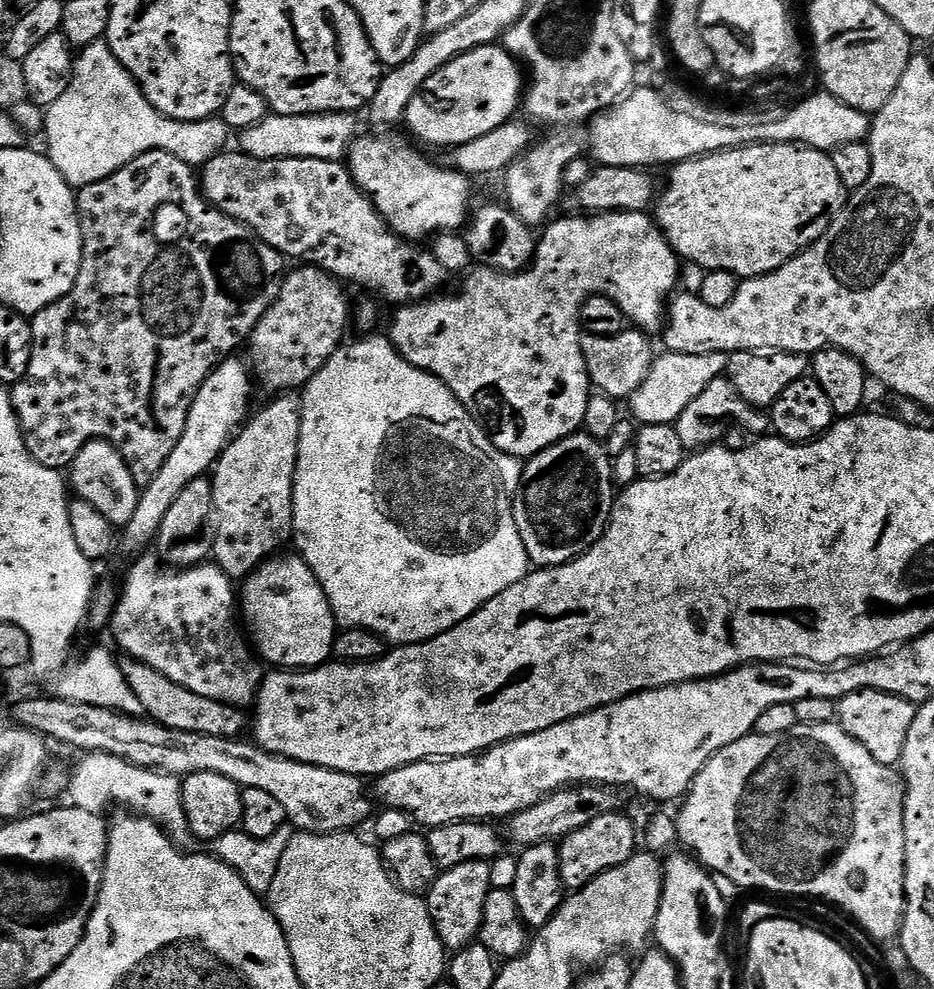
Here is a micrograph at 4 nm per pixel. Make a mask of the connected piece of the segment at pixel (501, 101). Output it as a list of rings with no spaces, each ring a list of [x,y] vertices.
[[[499,43],[487,44],[454,58],[454,62],[442,66],[438,74],[430,74],[422,90],[410,102],[406,113],[407,131],[417,141],[425,140],[428,144],[437,144],[440,148],[451,150],[460,144],[474,142],[474,138],[482,138],[482,134],[490,134],[490,130],[498,130],[498,126],[517,115],[516,107],[519,104],[521,107],[526,84],[520,81],[520,72],[522,68],[516,57]]]

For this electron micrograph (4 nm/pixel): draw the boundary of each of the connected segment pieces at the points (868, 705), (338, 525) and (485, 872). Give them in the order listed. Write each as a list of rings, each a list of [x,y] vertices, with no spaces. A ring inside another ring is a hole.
[[[862,690],[838,701],[838,723],[846,734],[850,734],[850,738],[854,738],[854,742],[862,742],[862,747],[877,762],[890,768],[904,759],[906,734],[910,734],[910,726],[914,726],[916,710],[917,705],[911,704],[906,698],[878,690]]]
[[[387,335],[368,336],[365,340],[356,340],[353,344],[348,342],[341,346],[330,358],[330,362],[326,362],[326,366],[322,366],[322,370],[318,370],[318,374],[314,374],[312,381],[304,385],[302,389],[302,399],[300,400],[300,441],[298,442],[296,477],[294,478],[294,490],[292,491],[294,544],[300,547],[298,549],[299,555],[310,566],[310,570],[314,570],[314,574],[330,602],[332,612],[336,616],[337,625],[341,629],[365,628],[376,636],[383,636],[385,641],[392,646],[421,644],[423,640],[433,640],[438,634],[458,626],[463,620],[473,616],[483,604],[490,602],[490,598],[502,594],[502,590],[514,586],[514,582],[518,582],[524,576],[527,576],[530,571],[530,565],[526,554],[526,546],[522,546],[522,534],[518,534],[518,522],[514,522],[514,501],[516,501],[516,492],[520,489],[521,471],[521,461],[515,456],[508,456],[502,450],[498,450],[498,446],[492,444],[492,438],[488,435],[484,425],[465,408],[464,403],[437,376],[418,370],[410,362],[403,360],[400,357],[399,350],[392,345],[392,341],[388,339]]]
[[[487,860],[462,862],[462,866],[443,869],[437,875],[436,880],[432,883],[430,890],[426,894],[426,903],[434,930],[449,953],[455,954],[461,952],[462,949],[469,948],[471,944],[477,943],[480,935],[480,927],[482,926],[482,914],[486,910],[486,898],[492,889],[492,883],[490,882],[490,863]]]

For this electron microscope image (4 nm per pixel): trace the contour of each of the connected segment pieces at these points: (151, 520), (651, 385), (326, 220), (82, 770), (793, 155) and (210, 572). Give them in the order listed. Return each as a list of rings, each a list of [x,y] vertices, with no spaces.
[[[229,358],[221,362],[208,375],[206,382],[202,382],[186,418],[186,430],[182,430],[182,438],[178,438],[178,446],[174,446],[170,458],[166,458],[156,477],[143,485],[134,518],[130,518],[130,522],[122,528],[122,552],[124,548],[125,554],[132,556],[131,558],[147,553],[151,544],[153,547],[160,535],[162,522],[166,519],[166,510],[174,506],[174,498],[178,498],[178,494],[182,494],[182,490],[186,490],[190,482],[207,477],[213,471],[224,449],[237,435],[241,425],[249,419],[248,403],[252,400],[254,376],[250,368],[248,373],[247,366],[236,359]]]
[[[665,351],[664,356],[657,355],[652,362],[650,374],[646,376],[646,382],[638,386],[638,390],[630,398],[632,404],[631,419],[637,425],[645,424],[675,424],[677,418],[714,382],[714,378],[725,375],[728,370],[727,352],[715,352],[714,354],[682,354],[681,352]]]
[[[225,150],[219,152],[210,162],[206,162],[202,169],[202,191],[209,204],[213,204],[220,212],[225,212],[230,218],[242,222],[247,228],[251,228],[262,242],[274,246],[285,258],[296,259],[296,262],[303,262],[305,265],[320,268],[324,272],[336,277],[341,282],[349,280],[352,284],[361,284],[364,288],[369,288],[376,296],[381,296],[386,303],[391,306],[403,306],[405,304],[420,304],[424,300],[433,299],[437,294],[443,293],[444,288],[450,280],[450,273],[438,258],[434,258],[431,251],[424,252],[415,243],[409,242],[405,237],[396,235],[391,228],[385,224],[384,219],[380,217],[380,211],[372,205],[372,199],[364,193],[354,182],[352,173],[339,160],[323,160],[322,158],[278,158],[277,160],[259,160],[253,156],[239,150]]]
[[[84,758],[71,773],[66,793],[71,807],[90,810],[97,814],[107,813],[111,804],[120,808],[128,808],[129,813],[152,820],[164,830],[168,841],[181,852],[190,856],[212,856],[230,866],[250,886],[256,896],[267,897],[270,885],[274,883],[274,874],[278,874],[278,862],[282,862],[282,854],[286,854],[286,846],[290,846],[294,835],[291,824],[285,822],[278,834],[270,834],[270,838],[250,838],[242,830],[227,832],[217,840],[199,840],[188,825],[188,815],[184,809],[184,789],[179,776],[169,776],[166,772],[158,772],[150,768],[140,768],[125,760],[115,758]]]
[[[749,142],[739,148],[730,148],[727,152],[713,152],[710,156],[702,156],[695,160],[684,160],[675,165],[668,176],[668,185],[663,185],[654,208],[654,219],[659,224],[664,236],[672,243],[678,256],[688,260],[708,272],[732,272],[741,278],[768,276],[778,270],[786,262],[790,262],[807,248],[811,248],[817,240],[829,235],[828,227],[840,216],[840,211],[847,202],[849,193],[842,186],[842,178],[838,178],[838,170],[834,170],[834,162],[827,151],[818,148],[806,148],[798,144],[770,144],[767,142]]]
[[[141,555],[133,563],[137,564],[119,589],[110,625],[117,646],[125,657],[150,666],[202,698],[251,705],[266,672],[260,669],[261,661],[238,619],[237,585],[215,562],[169,570],[159,555],[152,555]]]

